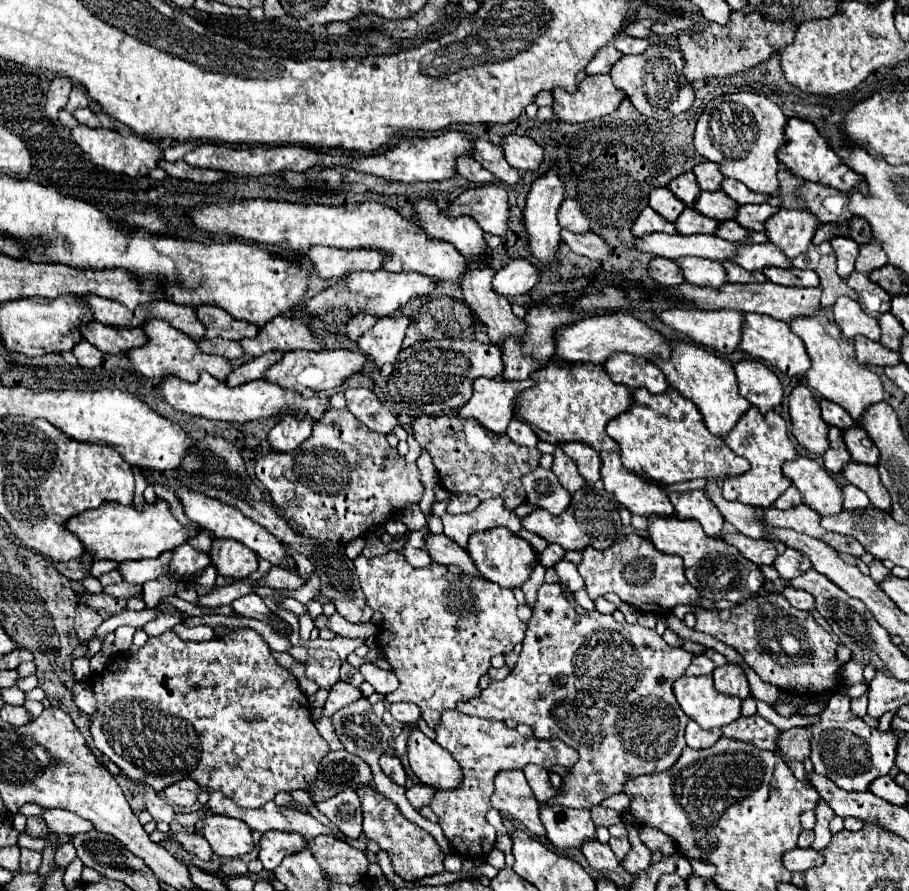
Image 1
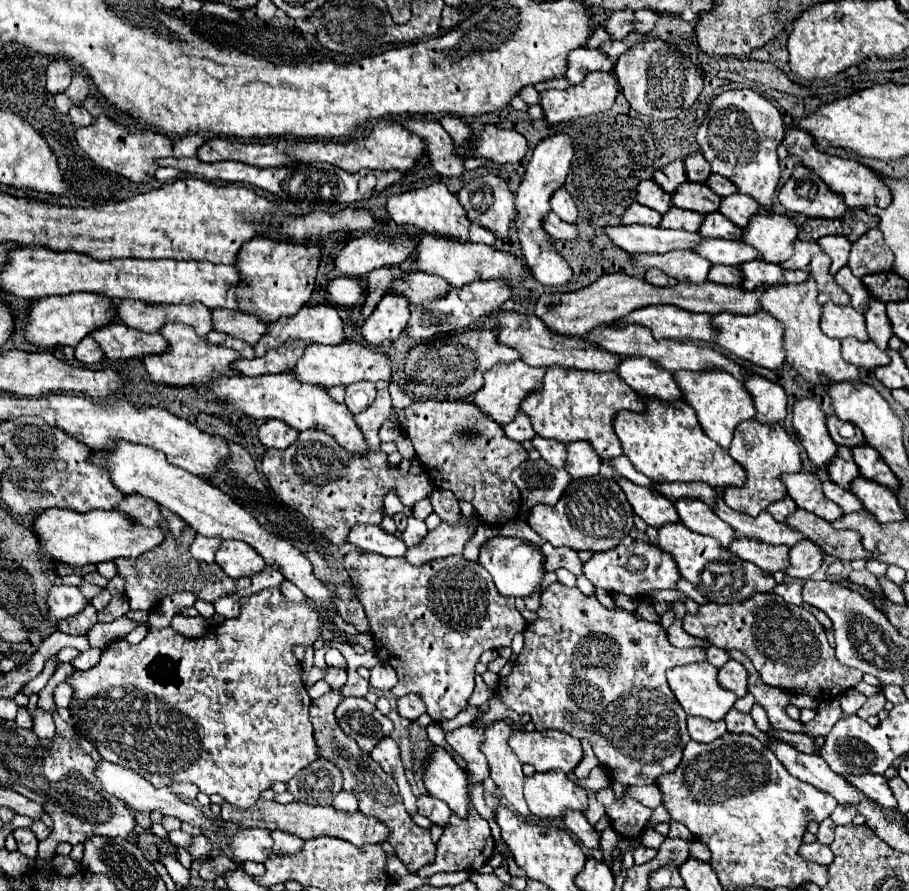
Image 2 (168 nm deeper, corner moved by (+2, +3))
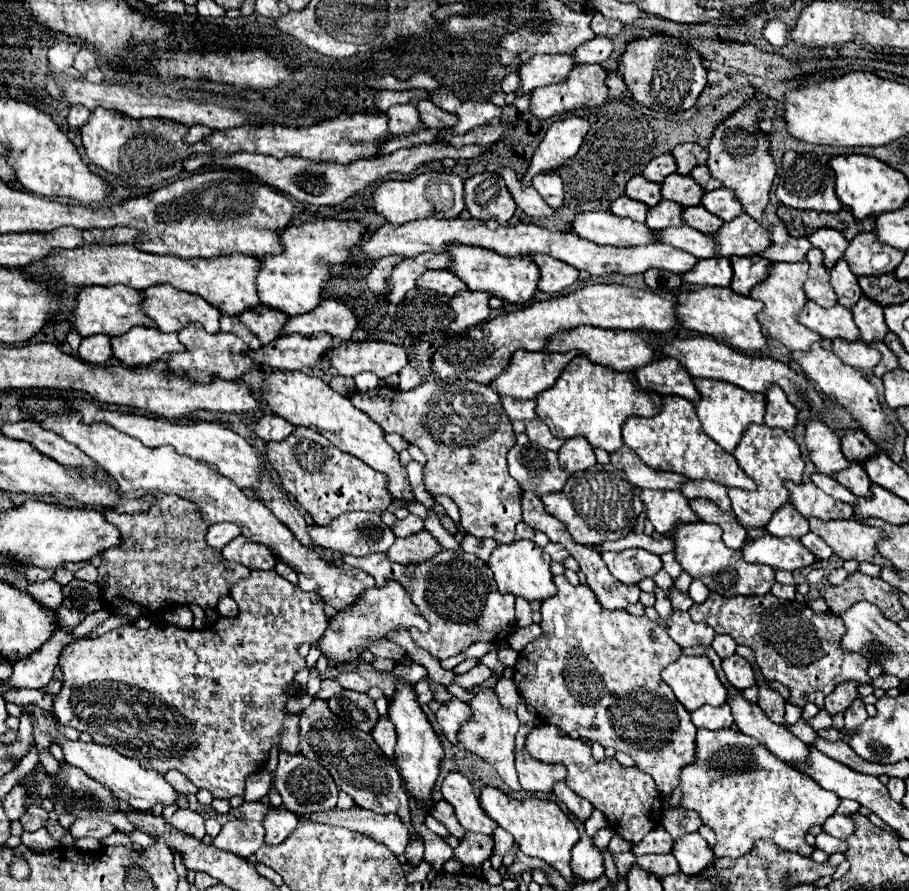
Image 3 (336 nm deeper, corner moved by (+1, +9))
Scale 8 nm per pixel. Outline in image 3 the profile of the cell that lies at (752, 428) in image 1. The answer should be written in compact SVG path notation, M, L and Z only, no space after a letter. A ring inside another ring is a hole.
M751 424L737 450L733 452L735 460L739 462L739 466L747 472L749 478L753 478L753 482L757 484L755 492L749 490L741 490L741 488L729 488L729 500L731 500L731 508L737 516L737 522L743 528L765 528L767 522L771 520L771 516L789 502L789 492L785 488L785 480L793 480L793 482L801 482L803 480L803 460L801 460L801 450L797 446L797 442L781 428L769 428L765 424Z

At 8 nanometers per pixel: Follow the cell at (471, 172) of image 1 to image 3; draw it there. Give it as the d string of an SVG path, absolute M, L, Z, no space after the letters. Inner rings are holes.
M413 104L391 106L385 114L389 118L389 132L391 134L407 134L407 132L415 132L423 126L423 122L419 120L417 108Z

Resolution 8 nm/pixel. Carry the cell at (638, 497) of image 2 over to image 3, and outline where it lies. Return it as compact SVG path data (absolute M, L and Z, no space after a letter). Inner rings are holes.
M643 490L641 500L647 508L649 522L663 536L675 532L679 522L699 522L699 516L691 510L689 500L679 490Z

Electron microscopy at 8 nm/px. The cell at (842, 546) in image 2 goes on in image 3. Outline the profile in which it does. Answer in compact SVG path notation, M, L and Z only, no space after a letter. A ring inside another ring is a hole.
M855 518L851 520L809 520L811 530L821 536L837 556L843 560L857 560L857 562L871 562L877 566L891 566L879 552L877 542L885 538L881 528L867 526Z

